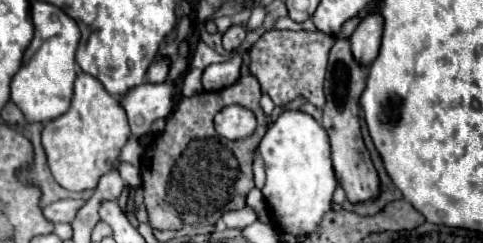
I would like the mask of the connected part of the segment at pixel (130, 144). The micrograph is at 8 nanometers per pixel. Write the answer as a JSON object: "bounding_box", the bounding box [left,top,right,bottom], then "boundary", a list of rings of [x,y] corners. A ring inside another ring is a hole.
{"bounding_box":[119,137,142,167],"boundary":[[[130,137],[124,147],[121,149],[119,161],[127,161],[137,167],[141,166],[142,152],[137,140]]]}

